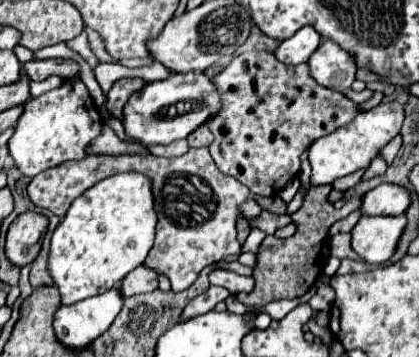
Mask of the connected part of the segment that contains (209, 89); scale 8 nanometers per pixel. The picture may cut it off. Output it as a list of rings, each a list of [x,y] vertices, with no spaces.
[[[189,71],[169,75],[163,81],[147,83],[143,91],[135,93],[123,109],[123,127],[125,133],[141,145],[167,145],[177,139],[185,139],[189,133],[193,133],[193,129],[207,123],[209,117],[215,117],[217,109],[221,109],[221,99],[213,81],[205,73]]]

